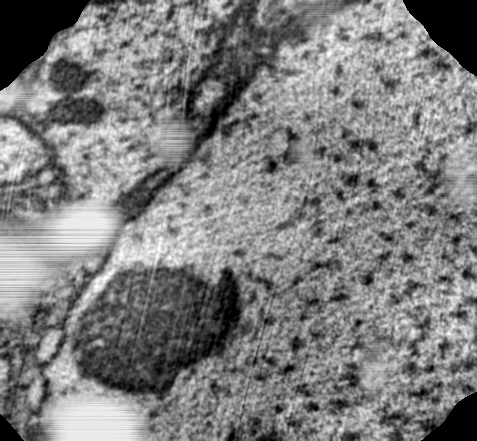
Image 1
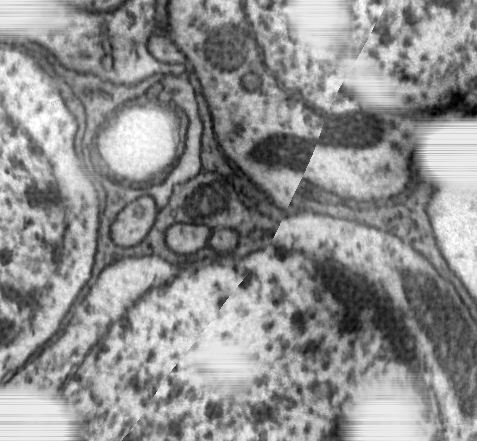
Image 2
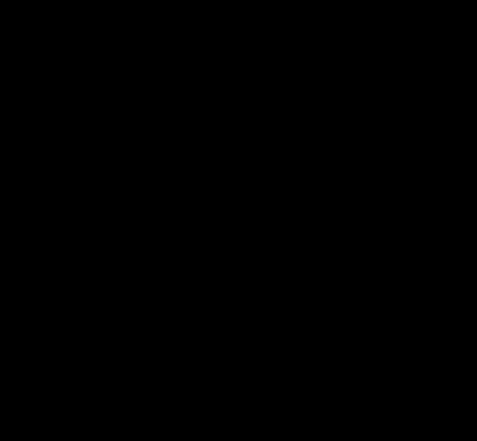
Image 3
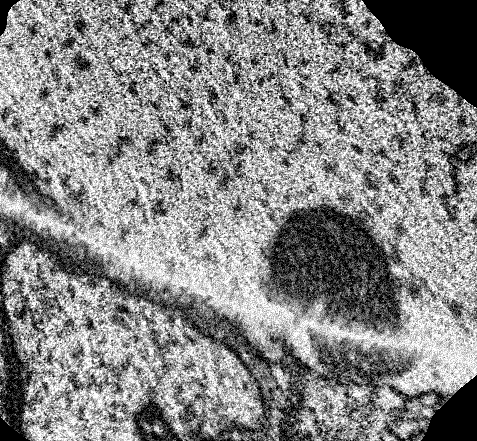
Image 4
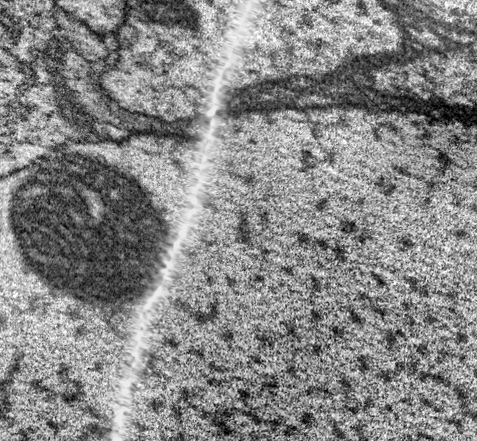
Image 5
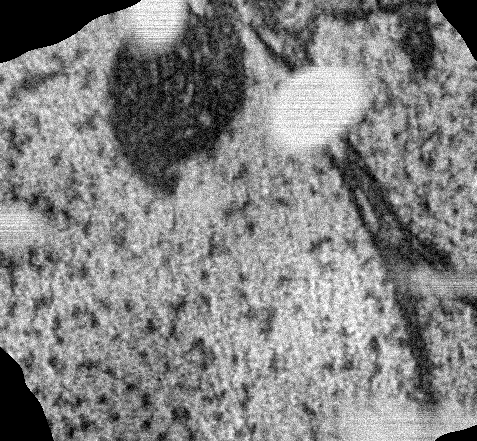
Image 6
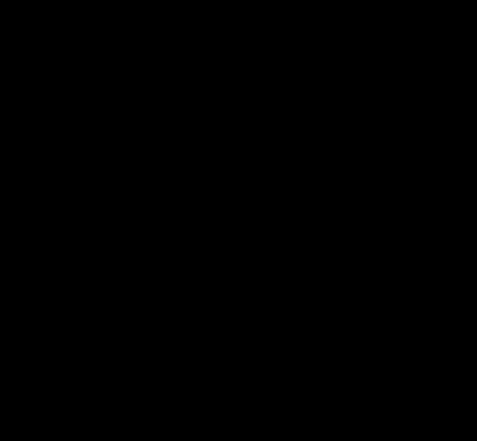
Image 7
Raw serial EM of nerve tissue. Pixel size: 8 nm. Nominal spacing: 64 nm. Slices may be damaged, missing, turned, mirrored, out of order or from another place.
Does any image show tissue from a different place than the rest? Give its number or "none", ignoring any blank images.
2

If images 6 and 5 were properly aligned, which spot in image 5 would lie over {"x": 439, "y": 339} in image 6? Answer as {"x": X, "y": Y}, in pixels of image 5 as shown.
{"x": 443, "y": 89}

